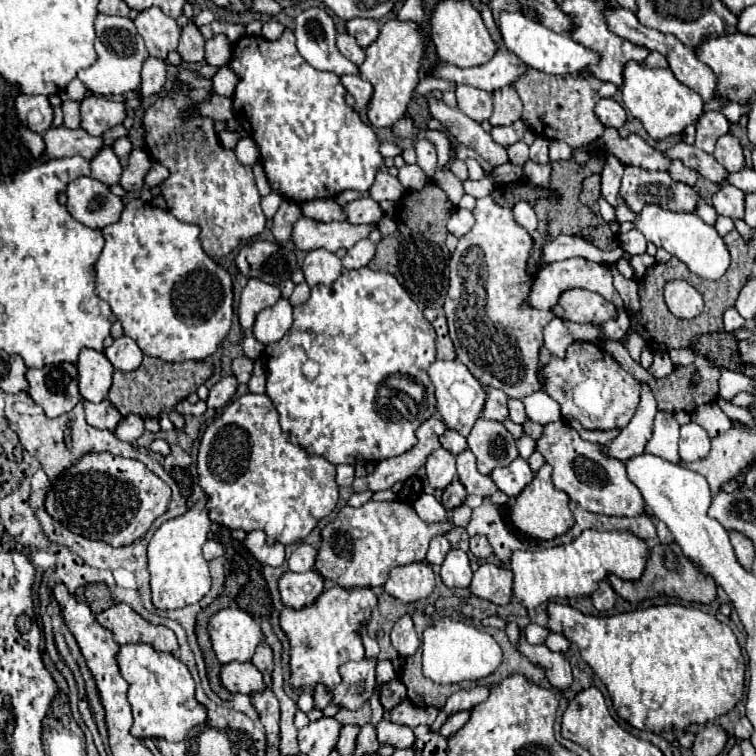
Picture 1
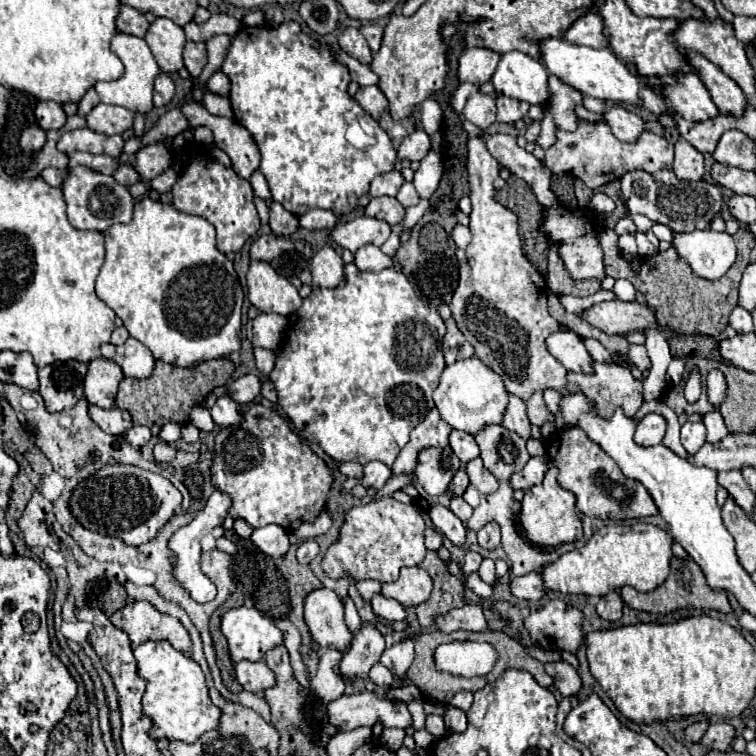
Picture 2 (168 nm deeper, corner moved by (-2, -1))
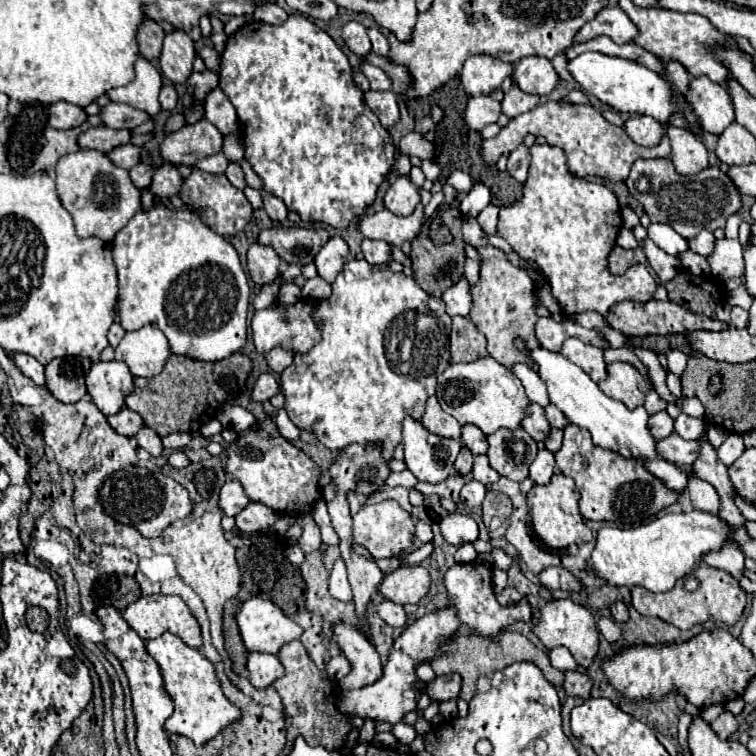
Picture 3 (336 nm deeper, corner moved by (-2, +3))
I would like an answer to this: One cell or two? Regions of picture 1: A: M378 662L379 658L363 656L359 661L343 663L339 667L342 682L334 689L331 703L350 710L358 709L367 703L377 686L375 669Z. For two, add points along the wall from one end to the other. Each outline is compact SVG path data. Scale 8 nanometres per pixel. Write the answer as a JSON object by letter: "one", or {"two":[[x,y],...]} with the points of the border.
{"A":"one"}

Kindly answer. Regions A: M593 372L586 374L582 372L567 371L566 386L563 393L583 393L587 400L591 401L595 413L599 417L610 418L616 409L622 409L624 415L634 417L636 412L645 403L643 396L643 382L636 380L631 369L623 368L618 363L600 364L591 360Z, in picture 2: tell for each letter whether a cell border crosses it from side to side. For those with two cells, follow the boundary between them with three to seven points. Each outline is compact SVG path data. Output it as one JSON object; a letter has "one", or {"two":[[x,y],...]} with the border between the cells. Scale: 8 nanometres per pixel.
{"A":"one"}

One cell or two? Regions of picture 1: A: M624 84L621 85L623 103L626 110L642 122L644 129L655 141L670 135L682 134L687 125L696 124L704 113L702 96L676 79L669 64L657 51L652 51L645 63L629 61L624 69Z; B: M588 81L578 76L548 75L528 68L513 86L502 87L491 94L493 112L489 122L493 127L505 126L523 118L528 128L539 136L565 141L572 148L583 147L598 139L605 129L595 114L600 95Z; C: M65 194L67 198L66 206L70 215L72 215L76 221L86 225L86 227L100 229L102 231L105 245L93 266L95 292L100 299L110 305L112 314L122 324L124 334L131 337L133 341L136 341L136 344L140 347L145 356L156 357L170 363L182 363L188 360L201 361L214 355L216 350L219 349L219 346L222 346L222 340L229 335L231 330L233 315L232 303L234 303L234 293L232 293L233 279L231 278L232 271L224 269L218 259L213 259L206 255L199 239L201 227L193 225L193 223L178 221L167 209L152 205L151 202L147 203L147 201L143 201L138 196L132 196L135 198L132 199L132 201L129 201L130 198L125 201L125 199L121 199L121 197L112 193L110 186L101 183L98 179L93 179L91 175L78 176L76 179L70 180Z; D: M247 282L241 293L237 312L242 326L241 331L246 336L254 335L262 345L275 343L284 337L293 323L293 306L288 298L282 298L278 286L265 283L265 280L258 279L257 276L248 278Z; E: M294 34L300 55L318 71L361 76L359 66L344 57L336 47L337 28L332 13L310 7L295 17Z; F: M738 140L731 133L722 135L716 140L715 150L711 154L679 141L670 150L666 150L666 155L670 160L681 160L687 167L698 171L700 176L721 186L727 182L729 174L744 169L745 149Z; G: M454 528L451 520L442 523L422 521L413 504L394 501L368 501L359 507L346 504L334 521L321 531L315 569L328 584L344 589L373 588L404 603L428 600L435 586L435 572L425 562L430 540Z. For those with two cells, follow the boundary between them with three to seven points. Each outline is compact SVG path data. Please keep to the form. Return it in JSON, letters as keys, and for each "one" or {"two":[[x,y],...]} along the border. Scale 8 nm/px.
{"A":{"two":[[643,64],[650,68],[668,68]]},"B":{"two":[[513,85],[522,102],[522,117]]},"C":{"two":[[126,201],[117,221],[100,229]]},"D":{"two":[[281,298],[274,304],[262,309],[255,316],[251,326],[252,334]]},"E":"one","F":{"two":[[710,154],[720,163],[729,173]]},"G":{"two":[[424,561],[394,566],[389,571],[381,589]]}}

